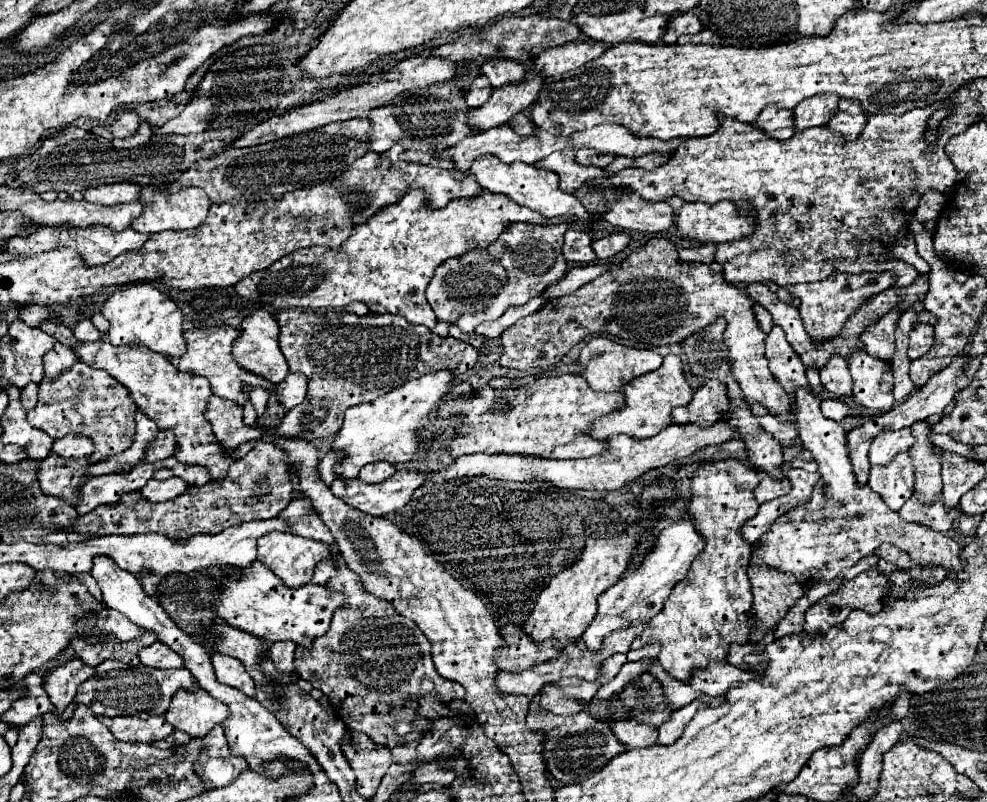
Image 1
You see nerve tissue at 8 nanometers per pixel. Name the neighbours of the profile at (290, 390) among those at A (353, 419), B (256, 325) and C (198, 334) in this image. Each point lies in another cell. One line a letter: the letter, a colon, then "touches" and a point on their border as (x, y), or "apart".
A: apart
B: touches (282, 379)
C: touches (279, 399)

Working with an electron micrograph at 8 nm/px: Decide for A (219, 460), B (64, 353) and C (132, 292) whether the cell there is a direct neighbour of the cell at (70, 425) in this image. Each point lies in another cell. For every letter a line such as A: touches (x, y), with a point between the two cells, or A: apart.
A: touches (113, 377)
B: touches (61, 372)
C: apart

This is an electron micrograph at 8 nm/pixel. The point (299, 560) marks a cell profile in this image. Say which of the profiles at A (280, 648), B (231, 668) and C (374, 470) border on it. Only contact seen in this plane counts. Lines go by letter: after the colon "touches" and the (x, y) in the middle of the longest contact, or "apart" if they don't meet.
A: apart
B: apart
C: apart

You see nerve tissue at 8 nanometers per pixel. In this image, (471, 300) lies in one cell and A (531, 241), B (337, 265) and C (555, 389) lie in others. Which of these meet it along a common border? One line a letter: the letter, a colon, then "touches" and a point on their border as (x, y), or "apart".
A: touches (496, 289)
B: touches (433, 275)
C: apart

